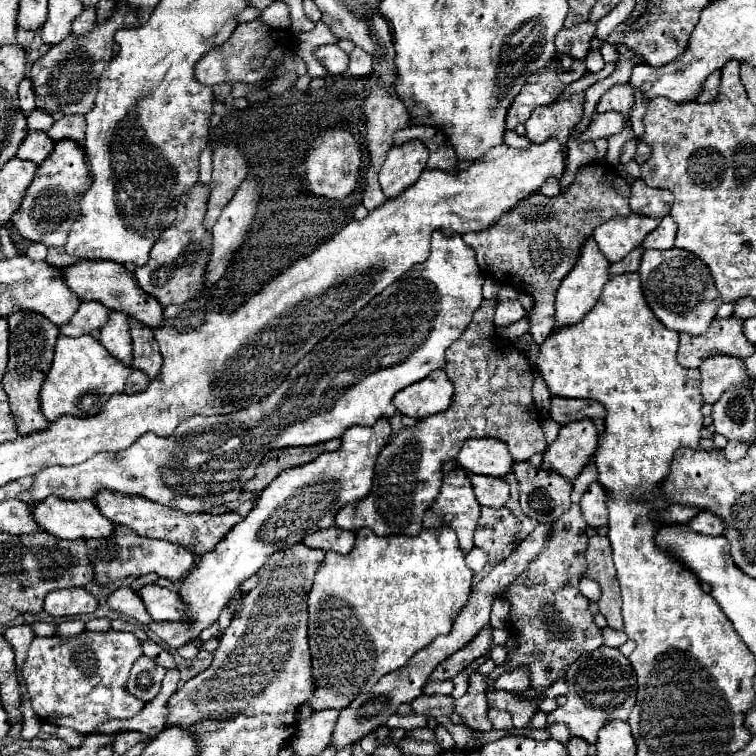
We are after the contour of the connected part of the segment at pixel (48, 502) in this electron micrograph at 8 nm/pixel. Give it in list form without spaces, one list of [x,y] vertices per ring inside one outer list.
[[[48,496],[42,504],[30,506],[32,516],[38,526],[46,532],[74,540],[74,538],[106,538],[114,532],[114,522],[104,518],[92,500],[58,500],[58,496]]]

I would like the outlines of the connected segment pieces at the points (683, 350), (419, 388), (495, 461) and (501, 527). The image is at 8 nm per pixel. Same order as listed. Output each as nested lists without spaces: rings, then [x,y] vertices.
[[[730,316],[724,320],[712,320],[710,328],[702,336],[680,334],[678,362],[684,368],[698,368],[702,360],[716,354],[748,358],[752,352],[754,344],[746,340],[742,332],[742,320]]]
[[[444,370],[432,372],[428,378],[404,388],[394,396],[394,404],[400,414],[412,418],[426,418],[438,412],[444,412],[446,406],[452,404],[454,386],[448,380]]]
[[[472,438],[460,448],[456,460],[472,474],[506,476],[512,468],[512,456],[508,446],[494,438]]]
[[[482,506],[482,516],[474,534],[474,546],[486,552],[488,564],[500,564],[518,550],[518,532],[520,522],[508,508]]]

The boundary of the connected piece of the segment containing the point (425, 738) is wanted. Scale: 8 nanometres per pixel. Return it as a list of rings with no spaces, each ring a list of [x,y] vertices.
[[[416,728],[408,732],[408,738],[420,740],[420,742],[432,742],[434,740],[434,730],[432,728]]]

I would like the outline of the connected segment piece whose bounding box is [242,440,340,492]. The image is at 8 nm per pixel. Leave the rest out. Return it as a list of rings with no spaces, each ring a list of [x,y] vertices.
[[[328,440],[322,444],[316,444],[314,448],[278,448],[278,450],[270,450],[266,454],[266,458],[262,460],[262,464],[256,468],[256,474],[252,480],[248,480],[244,484],[244,492],[260,492],[264,490],[282,470],[286,468],[294,468],[294,466],[302,466],[314,458],[318,458],[324,452],[332,452],[338,450],[340,440]]]

